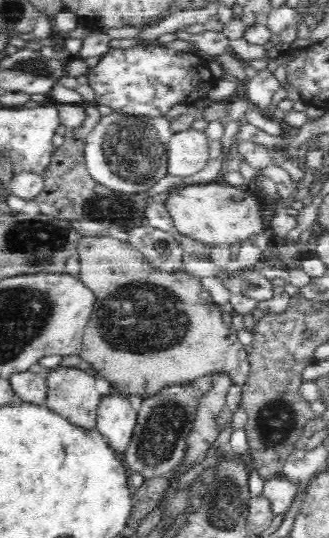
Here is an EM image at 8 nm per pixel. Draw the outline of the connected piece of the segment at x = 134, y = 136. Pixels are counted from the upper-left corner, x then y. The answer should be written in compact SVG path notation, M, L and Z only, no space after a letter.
M113 111L102 116L84 142L84 159L91 178L107 189L125 194L148 193L168 173L167 146L174 133L169 124L165 115L140 117Z

